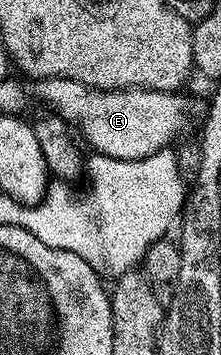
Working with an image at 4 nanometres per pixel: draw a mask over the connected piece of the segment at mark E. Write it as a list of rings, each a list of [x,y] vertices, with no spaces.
[[[39,78],[33,83],[34,94],[47,107],[47,111],[53,112],[62,118],[71,127],[78,126],[82,138],[91,147],[93,153],[112,156],[118,160],[138,160],[144,156],[152,156],[157,150],[167,149],[177,134],[182,134],[190,126],[194,117],[200,114],[200,106],[190,98],[185,98],[182,92],[168,90],[144,90],[131,88],[129,90],[97,90],[95,86],[89,86],[76,80],[67,78]]]

